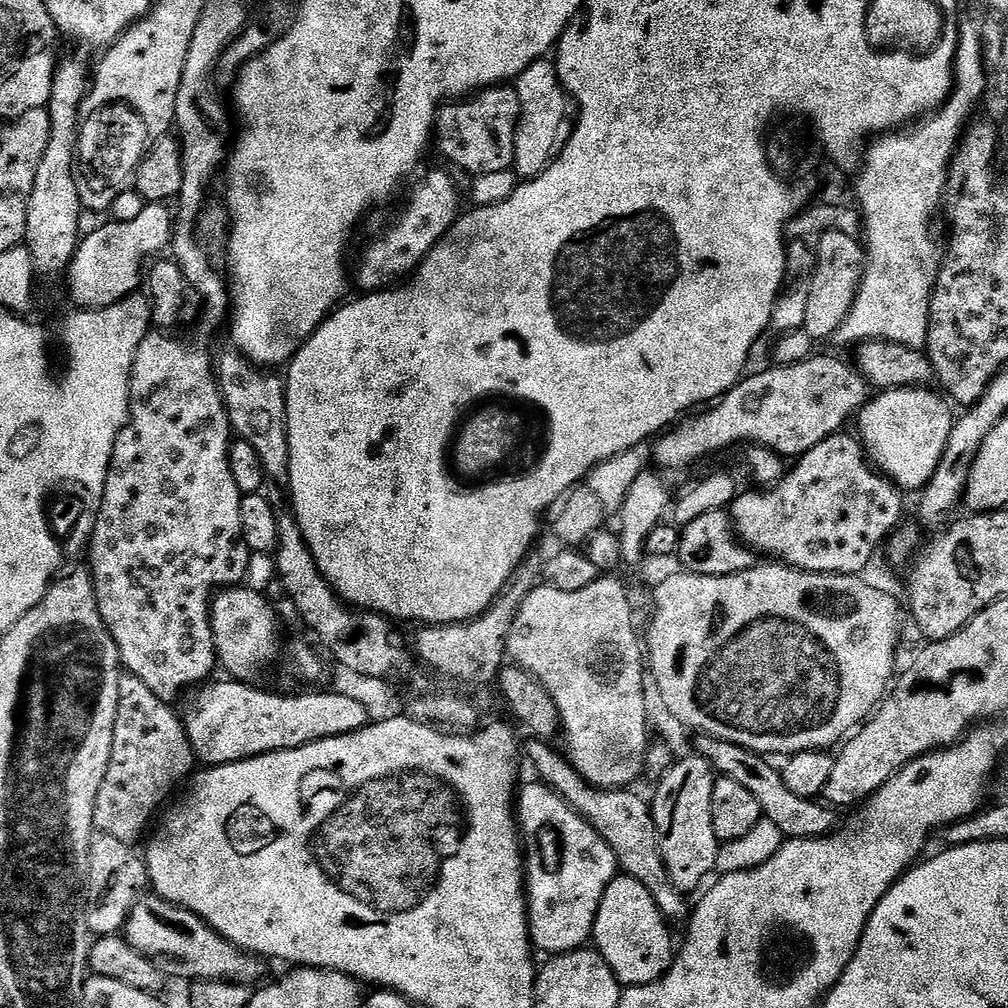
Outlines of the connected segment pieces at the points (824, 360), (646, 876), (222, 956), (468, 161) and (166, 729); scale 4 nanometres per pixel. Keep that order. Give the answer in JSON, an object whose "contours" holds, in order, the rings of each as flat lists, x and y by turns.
{"contours":[[[814,354,810,359,803,360,802,363,795,364,794,366,786,366,785,368,779,366,771,367,772,368,766,369,765,372,756,372,753,376,751,376,751,374,745,375,743,379,741,379,740,383,734,385,734,387,732,387,725,396,721,396,719,400,715,401,715,403,711,405,711,407,704,410,709,410,709,412,701,411,699,414,689,415,687,418,681,419,671,430,665,431,663,435,655,441,655,444,657,444,656,460,654,456,654,464,657,464,660,468,692,468,699,462,699,460,706,459,711,452,720,452,723,448,730,447,731,444,761,444,764,448,752,448,749,450,748,468,752,471,753,478,757,480,757,485,771,486,775,484,777,480,781,480,786,471,786,463,784,464,784,460,780,456,792,456,791,458,798,458,802,454,806,454,810,450,814,450,814,446,818,446,818,442,822,442,826,438,837,435,837,433,843,429,840,427,842,427,843,424,851,418,851,416,853,419,853,417,857,415,858,409,867,404,870,399,870,385,868,381,860,377,859,372,856,371,855,367,853,367,849,361,847,364,846,361,839,360,836,356,820,356,820,354]],[[535,738,529,741,526,760,536,767,536,772,540,775,537,777,548,787,553,788,583,820,588,820,590,826,594,826,594,830,602,834,602,838,606,838,610,850,614,850,616,855,619,871,642,882,642,886,650,890,658,910,665,918,672,922,680,919,683,921,689,915,690,904,684,901,687,900,685,893,679,892,670,882,668,871,662,862,649,801,635,796,628,788,595,788,578,770,574,770,567,755,560,753,559,756,552,749,551,743]],[[145,894,136,901,134,910,128,915,128,923,124,925,122,932,128,944,134,946,134,950,138,950,146,958,150,958,150,962,160,967,168,978,181,976,182,979,188,980,187,982,229,980,231,984,252,986,257,983,255,980,260,976,261,961,253,953,245,952,226,938,222,938,222,934,218,934,205,920,198,918,190,910,179,908,177,904,172,904,155,894]],[[515,87,485,88,467,98,441,104,436,114,434,140,452,164,473,177,495,174,514,165,514,138,520,121,520,103]],[[127,670,121,671,118,678,118,718,114,718,114,746,110,750,110,766,106,766,106,778,102,778,98,798,94,802,92,823,95,831,110,834,110,838,118,838,118,842,139,845,140,835,147,830,152,815,163,806,164,799,184,779,187,781,193,775,192,767,198,764,196,754,192,751,185,721,176,717,172,707,169,701,158,698,158,694,154,694,154,690,150,690,142,678]]]}

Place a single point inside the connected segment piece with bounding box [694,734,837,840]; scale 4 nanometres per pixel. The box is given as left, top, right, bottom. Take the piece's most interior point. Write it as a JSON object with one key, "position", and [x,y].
{"position":[799,819]}

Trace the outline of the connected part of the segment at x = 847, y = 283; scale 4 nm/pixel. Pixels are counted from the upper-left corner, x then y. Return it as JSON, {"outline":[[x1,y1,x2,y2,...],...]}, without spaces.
{"outline":[[828,232,814,244,814,267,810,272,810,298,806,301,806,322,803,330,813,342,837,335,846,322,860,293,866,267,866,248,857,237]]}

